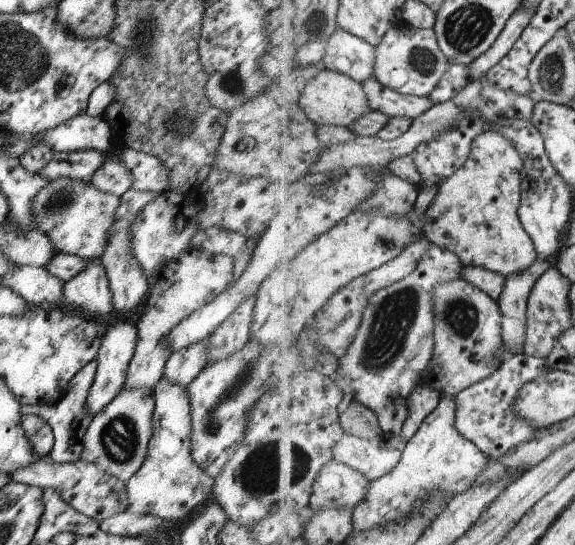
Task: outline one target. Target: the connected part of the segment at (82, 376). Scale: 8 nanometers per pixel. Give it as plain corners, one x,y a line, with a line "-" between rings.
88,362
82,369
79,369
68,382
64,395
53,404
21,405
21,415
32,413
43,419
50,427
53,435
53,446
46,458
54,464
72,463
79,460
80,452
83,449
83,435
92,419
86,407
88,390
92,385
95,374
96,362

